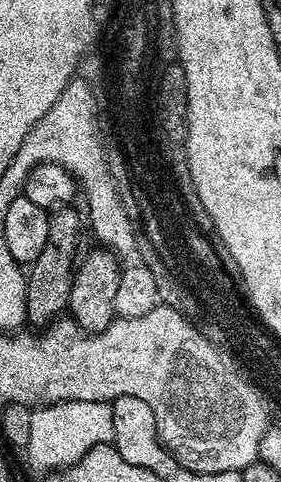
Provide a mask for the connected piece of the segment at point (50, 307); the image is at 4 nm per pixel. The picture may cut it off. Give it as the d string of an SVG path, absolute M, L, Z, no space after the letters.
M60 208L50 215L49 240L47 246L43 249L41 256L35 262L30 263L27 275L27 322L32 327L43 328L56 321L68 309L71 301L71 289L75 280L75 271L77 269L77 257L75 258L75 249L79 246L79 237L85 234L85 218L82 213L71 210L75 208Z

